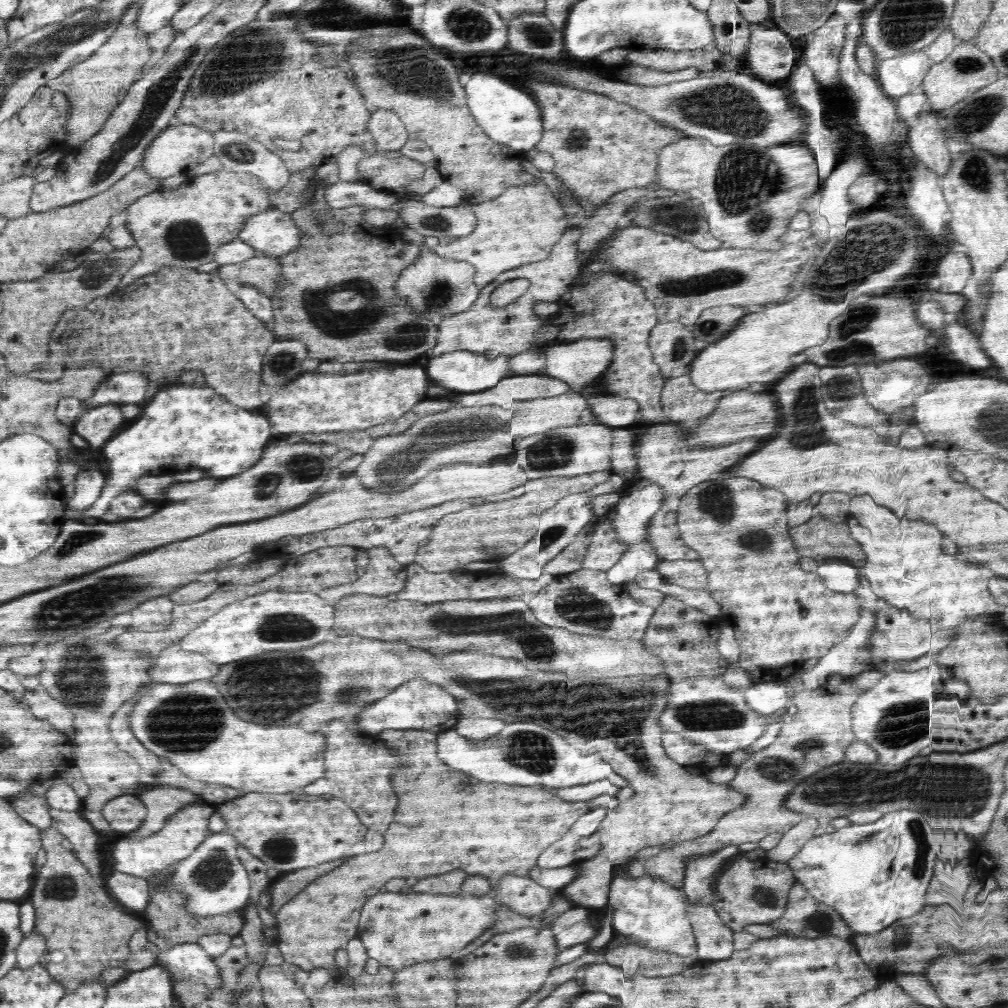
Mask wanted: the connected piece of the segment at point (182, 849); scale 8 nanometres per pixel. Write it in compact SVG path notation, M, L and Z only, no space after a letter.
M194 804L194 806L188 806L188 808L180 810L178 814L174 814L164 828L144 840L120 840L120 842L116 842L116 846L111 850L112 858L114 858L114 870L134 875L137 881L142 883L149 876L162 873L164 868L190 856L195 848L200 846L200 843L207 837L208 818L214 812L216 810L206 806L206 804Z

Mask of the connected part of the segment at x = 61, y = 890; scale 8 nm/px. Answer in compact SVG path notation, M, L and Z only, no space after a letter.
M56 826L40 830L46 862L36 872L36 884L32 887L31 904L36 909L33 932L46 941L46 950L40 963L47 967L49 975L72 993L84 982L102 980L102 970L122 968L130 956L128 942L132 934L142 926L139 919L124 914L117 908L112 896L98 887L88 869L73 851L62 846L63 836Z

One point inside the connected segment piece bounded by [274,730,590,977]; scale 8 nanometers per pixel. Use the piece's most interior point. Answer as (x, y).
(310, 928)

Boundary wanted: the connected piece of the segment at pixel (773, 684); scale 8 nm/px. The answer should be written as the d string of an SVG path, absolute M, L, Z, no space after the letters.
M776 679L760 683L754 682L744 692L744 699L752 711L778 712L788 702L788 691L786 691L786 686L776 682Z

